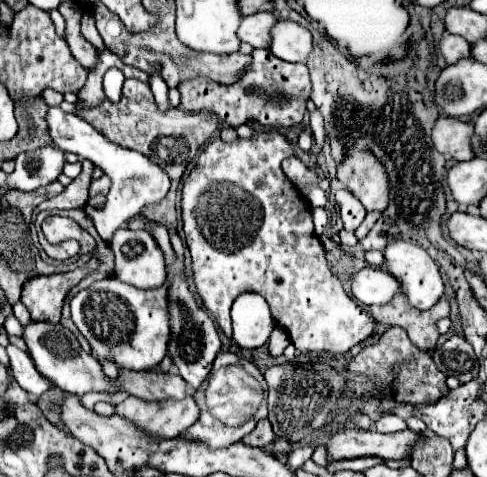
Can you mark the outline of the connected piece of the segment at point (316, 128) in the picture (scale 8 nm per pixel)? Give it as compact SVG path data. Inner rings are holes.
M314 109L314 111L310 113L310 127L312 127L312 131L314 131L314 141L316 141L316 145L322 147L324 141L326 141L326 135L324 135L324 121L322 121L318 109Z

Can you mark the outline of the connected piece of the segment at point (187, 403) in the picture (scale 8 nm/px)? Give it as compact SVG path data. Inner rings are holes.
M188 393L184 401L144 401L140 397L128 395L116 413L132 421L138 429L156 437L178 437L200 417L194 395Z

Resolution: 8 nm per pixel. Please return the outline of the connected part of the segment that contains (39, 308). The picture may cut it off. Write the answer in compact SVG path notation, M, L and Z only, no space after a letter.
M74 269L70 273L34 277L32 281L26 281L22 289L22 303L28 307L32 321L58 323L66 295L86 273L86 269Z

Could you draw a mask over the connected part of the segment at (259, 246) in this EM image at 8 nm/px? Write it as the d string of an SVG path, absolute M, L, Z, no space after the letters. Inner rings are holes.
M258 127L254 139L238 137L226 143L216 137L202 151L182 187L182 221L186 243L192 253L194 287L226 337L232 337L232 301L246 291L254 291L268 301L276 323L286 329L300 353L316 351L340 355L374 333L374 319L344 291L340 279L332 275L324 257L324 247L314 233L312 209L280 169L280 163L292 155L296 155L296 151L282 133L262 127Z

